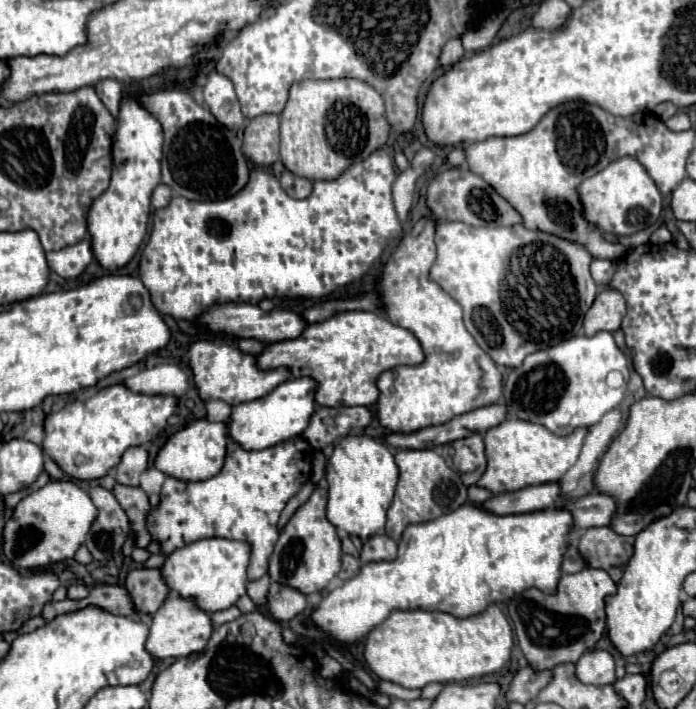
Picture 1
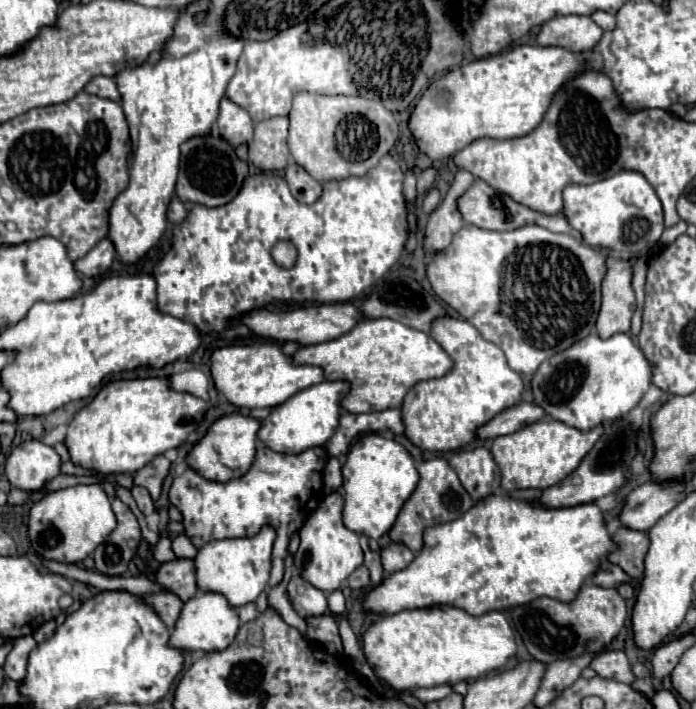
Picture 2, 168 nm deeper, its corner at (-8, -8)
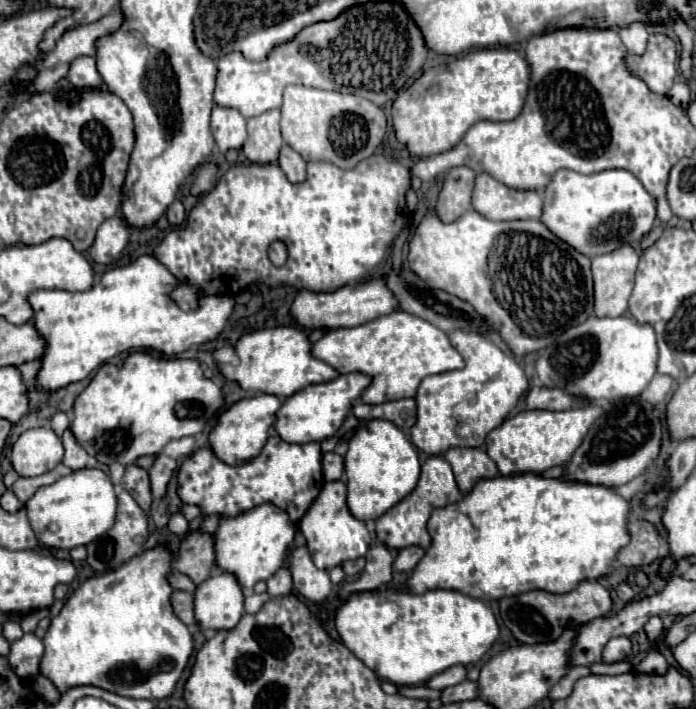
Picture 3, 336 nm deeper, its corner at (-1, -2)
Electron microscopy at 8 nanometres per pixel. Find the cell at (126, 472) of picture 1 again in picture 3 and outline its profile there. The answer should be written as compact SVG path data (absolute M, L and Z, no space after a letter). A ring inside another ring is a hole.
M159 455L155 465L149 469L149 477L151 477L151 491L153 491L153 497L157 499L163 499L165 493L167 493L167 485L173 477L177 469L177 461L167 457L167 455Z

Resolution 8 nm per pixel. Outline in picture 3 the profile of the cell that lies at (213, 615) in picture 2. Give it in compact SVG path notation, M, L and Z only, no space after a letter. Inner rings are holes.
M233 573L211 575L195 591L195 615L201 629L233 629L243 615L243 587Z

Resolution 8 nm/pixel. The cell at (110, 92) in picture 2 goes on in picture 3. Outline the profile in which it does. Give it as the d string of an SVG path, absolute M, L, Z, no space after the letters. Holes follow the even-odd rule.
M81 55L73 59L69 65L67 77L77 87L101 87L103 85L95 67L95 57L89 57L89 55Z

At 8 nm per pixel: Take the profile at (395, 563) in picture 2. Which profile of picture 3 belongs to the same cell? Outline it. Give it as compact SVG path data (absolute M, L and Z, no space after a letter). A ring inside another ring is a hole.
M405 547L397 553L397 559L395 559L393 567L397 571L413 571L415 565L423 559L423 555L425 555L423 547Z

